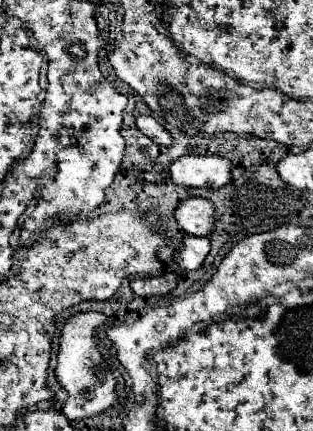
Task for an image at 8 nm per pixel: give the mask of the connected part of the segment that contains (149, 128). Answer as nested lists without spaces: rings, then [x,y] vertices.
[[[136,115],[136,127],[158,145],[172,145],[170,133],[150,115]]]

